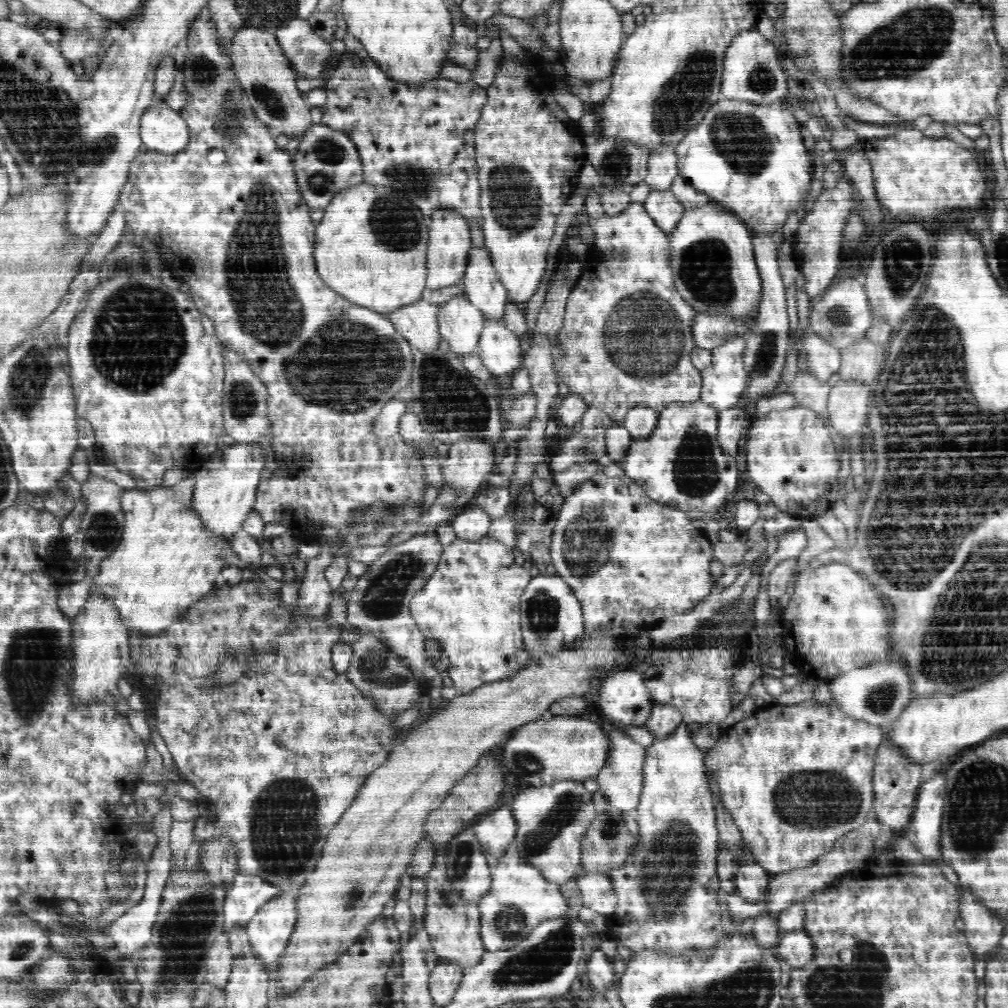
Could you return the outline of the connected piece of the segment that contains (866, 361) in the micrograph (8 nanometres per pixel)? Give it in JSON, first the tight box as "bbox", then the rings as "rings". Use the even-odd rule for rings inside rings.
{"bbox":[838,337,886,384],"rings":[[[866,337],[839,351],[841,354],[841,366],[838,370],[840,380],[858,381],[862,384],[870,384],[878,378],[882,362],[886,358],[884,346],[880,344],[876,346]]]}

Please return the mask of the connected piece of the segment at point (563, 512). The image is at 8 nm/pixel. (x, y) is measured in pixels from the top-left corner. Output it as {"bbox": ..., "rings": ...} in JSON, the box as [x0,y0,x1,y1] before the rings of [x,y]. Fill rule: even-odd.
{"bbox":[549,470,715,638],"rings":[[[600,470],[586,480],[580,488],[575,488],[568,496],[565,496],[564,504],[561,501],[556,507],[556,524],[553,528],[549,551],[558,574],[564,578],[564,582],[570,586],[570,590],[574,591],[575,598],[582,605],[586,635],[592,636],[592,634],[604,634],[606,632],[606,634],[615,636],[615,638],[618,638],[618,636],[627,638],[630,634],[638,634],[641,630],[650,630],[656,622],[662,619],[693,609],[705,596],[710,594],[712,584],[715,583],[710,574],[710,562],[714,560],[714,549],[712,549],[712,543],[707,540],[705,534],[692,526],[692,520],[684,512],[680,512],[678,508],[668,504],[662,506],[662,504],[654,502],[644,494],[641,486],[638,486],[637,482],[634,484],[634,482],[636,481],[626,475],[618,476],[618,478],[608,478]]]}

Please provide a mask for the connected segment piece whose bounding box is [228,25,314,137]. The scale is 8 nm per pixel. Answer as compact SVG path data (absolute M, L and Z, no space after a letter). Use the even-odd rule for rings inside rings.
M246 26L231 41L228 58L231 59L232 70L244 94L248 96L250 110L256 119L271 130L271 135L294 136L314 126L312 110L304 104L304 98L296 90L296 71L292 70L289 58L283 53L275 34L270 30ZM272 94L272 96L264 96Z

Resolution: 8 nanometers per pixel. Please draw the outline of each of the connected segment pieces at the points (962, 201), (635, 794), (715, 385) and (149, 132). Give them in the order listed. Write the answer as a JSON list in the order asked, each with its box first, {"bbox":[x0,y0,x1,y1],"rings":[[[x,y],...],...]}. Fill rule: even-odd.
[{"bbox":[862,128,988,224],"rings":[[[901,128],[883,138],[862,141],[870,159],[875,195],[892,214],[920,214],[924,222],[936,224],[936,216],[974,206],[988,188],[988,176],[970,150],[960,148],[947,137],[926,137],[922,131]]]},{"bbox":[597,730,646,811],"rings":[[[625,730],[607,731],[612,743],[612,752],[606,766],[597,774],[599,790],[602,791],[610,805],[619,811],[635,810],[643,787],[643,761],[646,758],[646,747],[636,743]]]},{"bbox":[700,338,747,411],"rings":[[[732,338],[720,347],[709,349],[712,362],[701,371],[700,401],[719,411],[736,406],[743,389],[747,386],[746,367],[741,353],[746,348],[746,339]]]},{"bbox":[139,100,189,155],"rings":[[[164,100],[154,101],[142,113],[139,129],[149,152],[176,155],[189,144],[189,127],[184,117]]]}]

